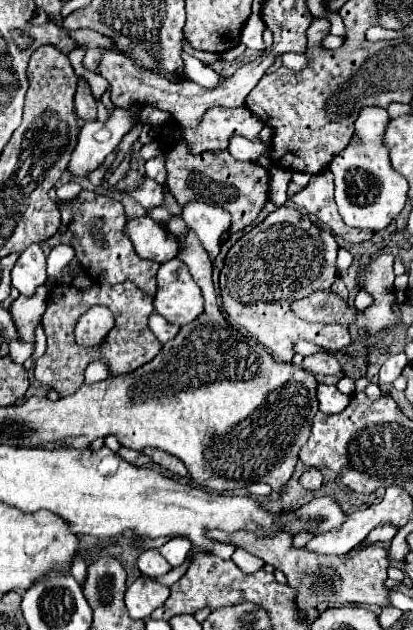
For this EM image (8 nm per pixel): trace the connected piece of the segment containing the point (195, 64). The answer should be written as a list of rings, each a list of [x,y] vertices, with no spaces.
[[[183,54],[183,60],[185,60],[185,74],[193,82],[197,82],[201,86],[217,86],[217,82],[221,82],[221,76],[211,66],[201,64],[197,58],[193,58],[189,54]]]

